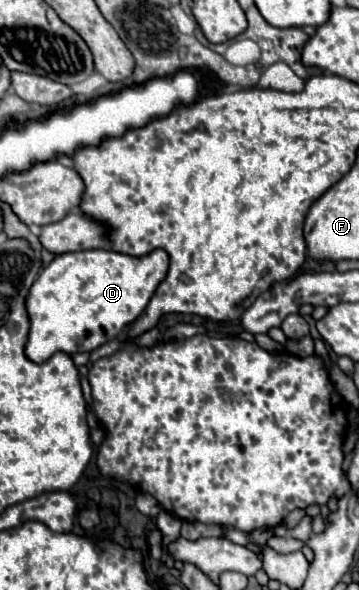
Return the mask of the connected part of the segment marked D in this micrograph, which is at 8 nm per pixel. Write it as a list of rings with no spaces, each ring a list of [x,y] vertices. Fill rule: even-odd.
[[[80,250],[56,256],[36,278],[26,300],[30,316],[26,356],[32,362],[44,362],[54,352],[92,352],[116,340],[146,310],[168,272],[168,262],[164,250],[140,258],[114,250]]]

